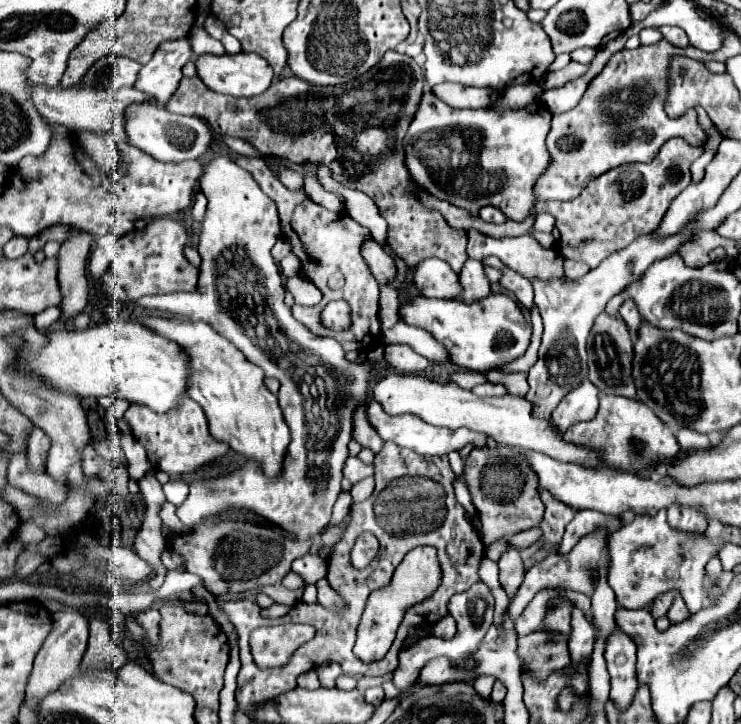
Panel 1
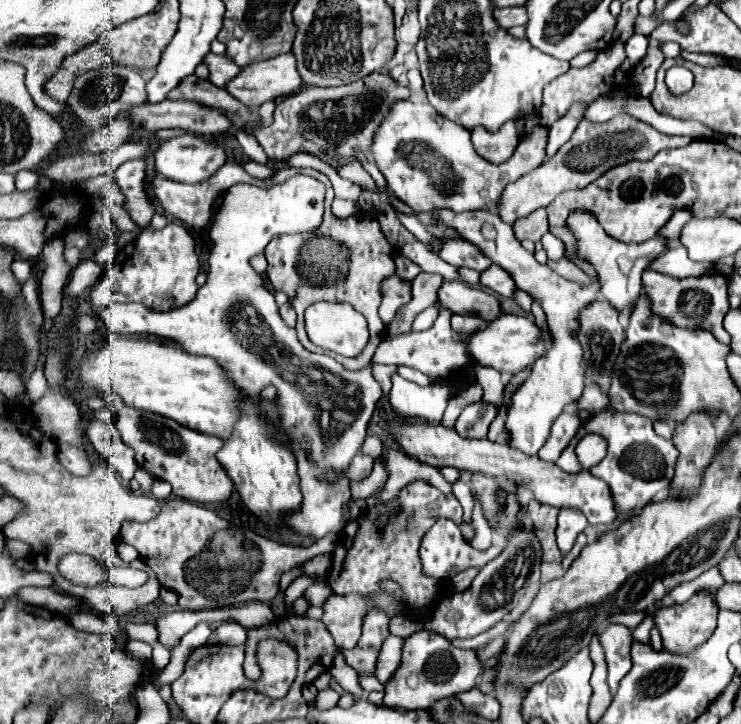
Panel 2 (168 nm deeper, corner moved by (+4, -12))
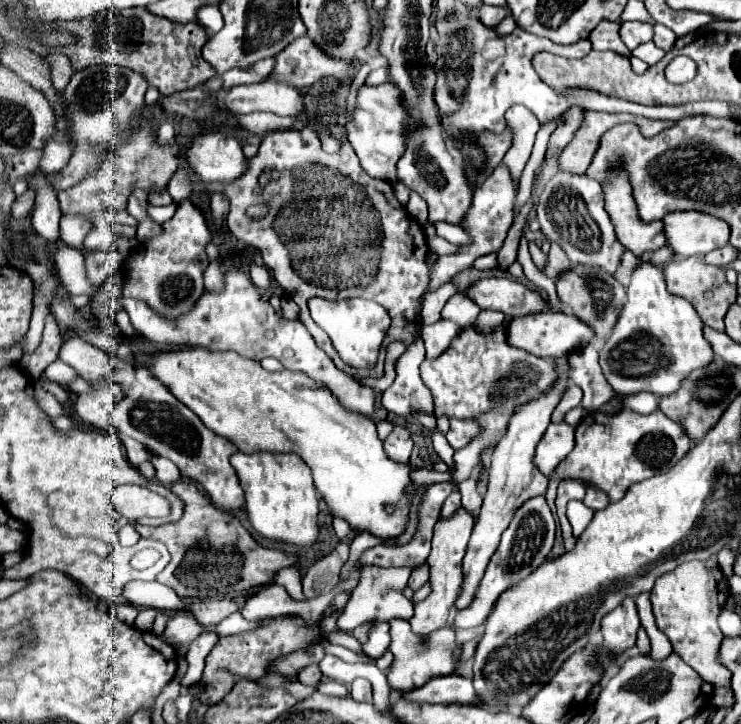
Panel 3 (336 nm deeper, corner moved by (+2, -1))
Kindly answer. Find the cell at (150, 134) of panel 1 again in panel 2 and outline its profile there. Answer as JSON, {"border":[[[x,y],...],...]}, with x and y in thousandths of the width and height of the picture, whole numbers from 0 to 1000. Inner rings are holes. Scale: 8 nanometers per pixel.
{"border":[[[246,185],[246,188],[216,196],[208,210],[208,218],[211,218],[211,235],[216,240],[221,240],[224,246],[229,246],[235,251],[248,251],[248,254],[267,254],[267,251],[286,246],[289,238],[294,232],[300,232],[308,221],[305,210],[297,202],[270,191],[265,185]]]}

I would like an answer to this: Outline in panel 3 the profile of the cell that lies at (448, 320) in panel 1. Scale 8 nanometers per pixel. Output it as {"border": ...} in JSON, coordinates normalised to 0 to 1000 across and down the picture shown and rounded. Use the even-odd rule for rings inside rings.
{"border":[[[748,430],[696,438],[696,441],[688,441],[688,446],[683,449],[686,477],[694,477],[696,482],[707,482],[710,488],[718,488],[731,496],[764,493],[772,485],[783,482],[788,474],[799,471],[799,463],[802,463],[799,454],[794,449],[788,449],[785,443],[780,443],[780,438],[764,435],[764,432],[748,432]]]}

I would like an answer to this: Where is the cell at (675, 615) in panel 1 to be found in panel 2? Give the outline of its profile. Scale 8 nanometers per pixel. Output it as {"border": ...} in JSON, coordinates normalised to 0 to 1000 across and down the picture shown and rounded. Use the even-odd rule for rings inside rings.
{"border":[[[945,815],[939,818],[928,831],[923,834],[910,834],[910,837],[893,837],[893,840],[880,840],[880,854],[885,867],[891,870],[891,878],[896,884],[896,898],[904,903],[928,903],[937,898],[942,890],[953,887],[961,873],[966,870],[966,851],[969,851],[969,837],[966,829],[958,823],[958,818]]]}

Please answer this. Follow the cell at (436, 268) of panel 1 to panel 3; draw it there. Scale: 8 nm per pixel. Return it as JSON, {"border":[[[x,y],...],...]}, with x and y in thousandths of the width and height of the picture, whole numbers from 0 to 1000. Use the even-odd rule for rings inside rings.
{"border":[[[686,383],[642,385],[629,399],[629,410],[637,413],[648,427],[675,430],[686,438],[707,438],[713,432],[729,432],[740,427],[740,419],[731,413],[731,407]]]}

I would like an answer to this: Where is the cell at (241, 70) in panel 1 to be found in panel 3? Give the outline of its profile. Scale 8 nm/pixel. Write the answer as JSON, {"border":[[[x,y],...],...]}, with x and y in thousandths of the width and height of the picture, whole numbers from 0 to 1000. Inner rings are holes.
{"border":[[[416,51],[397,54],[386,68],[381,68],[381,73],[370,76],[370,106],[364,106],[367,112],[381,112],[386,117],[397,117],[405,123],[405,120],[418,120],[437,106],[453,106],[459,112],[470,109],[472,106],[472,87],[440,79]]]}

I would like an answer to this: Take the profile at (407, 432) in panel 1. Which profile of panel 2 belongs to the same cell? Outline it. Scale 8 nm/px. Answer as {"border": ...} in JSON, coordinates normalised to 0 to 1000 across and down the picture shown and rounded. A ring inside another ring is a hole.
{"border":[[[537,580],[526,588],[529,599],[537,605],[540,616],[548,627],[561,630],[567,638],[580,644],[613,644],[621,649],[650,652],[657,659],[675,663],[677,667],[696,666],[696,681],[715,677],[723,691],[734,696],[745,696],[750,702],[783,702],[785,710],[794,715],[794,724],[826,724],[831,718],[831,704],[826,702],[826,682],[821,680],[821,669],[815,663],[799,657],[796,652],[783,652],[783,657],[767,657],[756,652],[756,646],[745,638],[731,638],[726,630],[707,630],[694,619],[686,619],[686,599],[680,597],[675,608],[661,610],[656,605],[621,605],[615,594],[605,594],[599,588],[578,588],[572,583],[548,586]]]}

